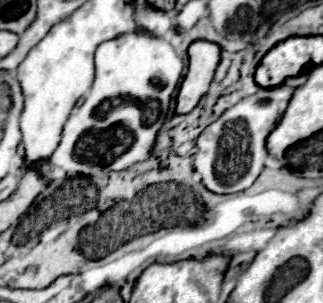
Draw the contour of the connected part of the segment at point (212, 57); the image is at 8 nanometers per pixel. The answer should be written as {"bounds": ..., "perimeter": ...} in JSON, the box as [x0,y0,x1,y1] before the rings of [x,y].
{"bounds":[176,40,220,114],"perimeter":[[[196,40],[188,48],[190,66],[180,84],[178,98],[176,98],[176,114],[188,114],[200,98],[206,94],[208,84],[212,82],[214,70],[220,60],[220,46],[206,40]]]}

